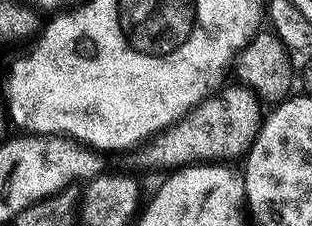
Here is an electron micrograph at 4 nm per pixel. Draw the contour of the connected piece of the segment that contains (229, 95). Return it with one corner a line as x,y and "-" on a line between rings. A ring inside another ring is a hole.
220,87
178,121
155,132
136,154
136,162
143,168
178,170
200,162
235,162
231,160
246,157
265,119
265,112
259,109
260,97
251,88
227,87

